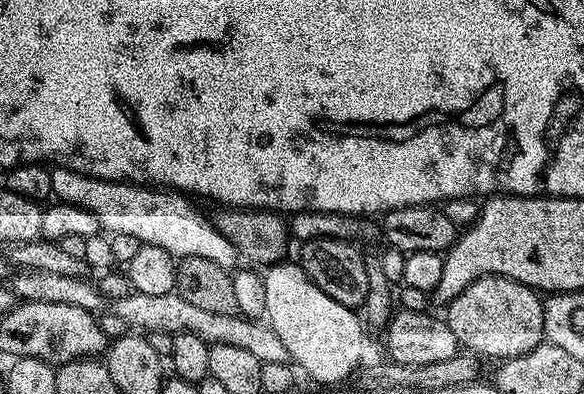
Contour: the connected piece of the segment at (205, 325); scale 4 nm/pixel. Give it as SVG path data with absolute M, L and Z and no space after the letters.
M128 292L117 303L111 306L114 314L118 314L134 331L146 335L163 332L174 334L194 334L199 340L215 344L231 344L234 348L243 348L251 352L255 360L267 364L283 364L290 361L287 348L283 348L283 340L274 332L272 326L261 320L242 318L240 314L219 316L217 312L206 312L204 308L195 308L188 300L183 300L176 292L163 296L147 296L144 292Z

